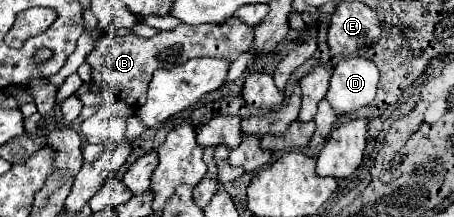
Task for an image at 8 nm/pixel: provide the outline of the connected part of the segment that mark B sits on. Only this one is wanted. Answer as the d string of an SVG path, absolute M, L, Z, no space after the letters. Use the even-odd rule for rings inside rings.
M228 18L222 24L202 24L202 26L186 26L180 24L174 30L162 30L152 38L138 36L116 36L102 34L96 48L90 52L86 62L92 66L92 80L102 84L102 90L112 92L116 98L124 100L128 106L138 108L146 102L146 92L152 74L158 68L174 68L186 64L196 56L226 56L230 60L238 58L242 52L250 48L254 40L252 26L238 22L238 18Z

